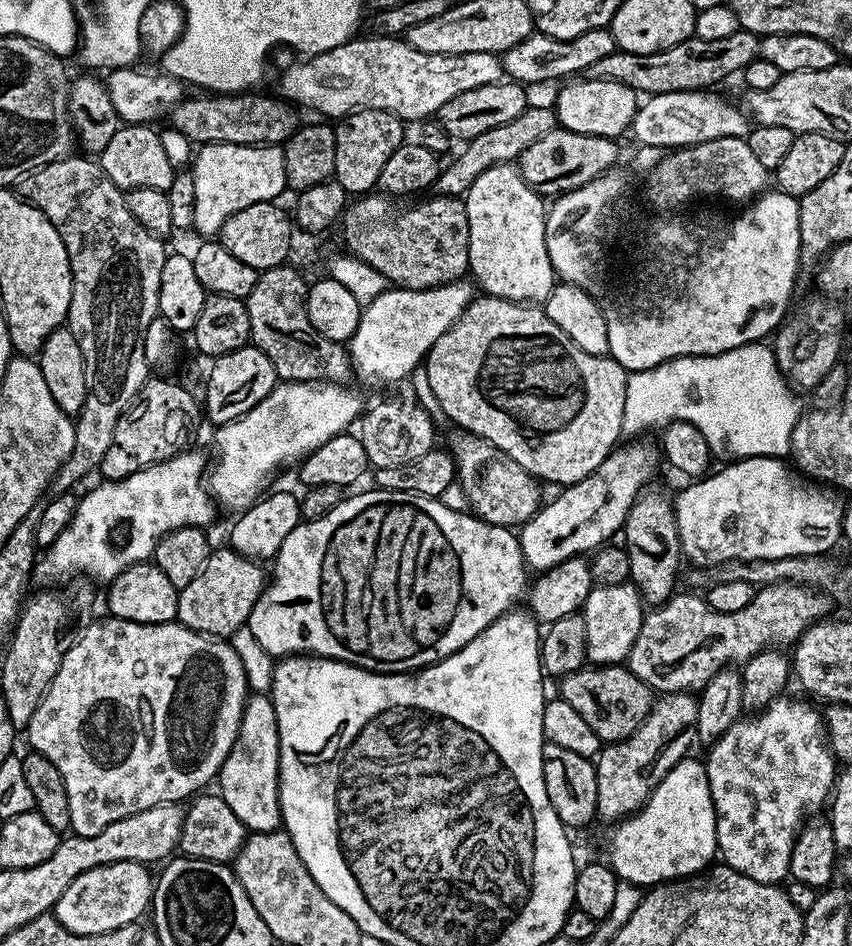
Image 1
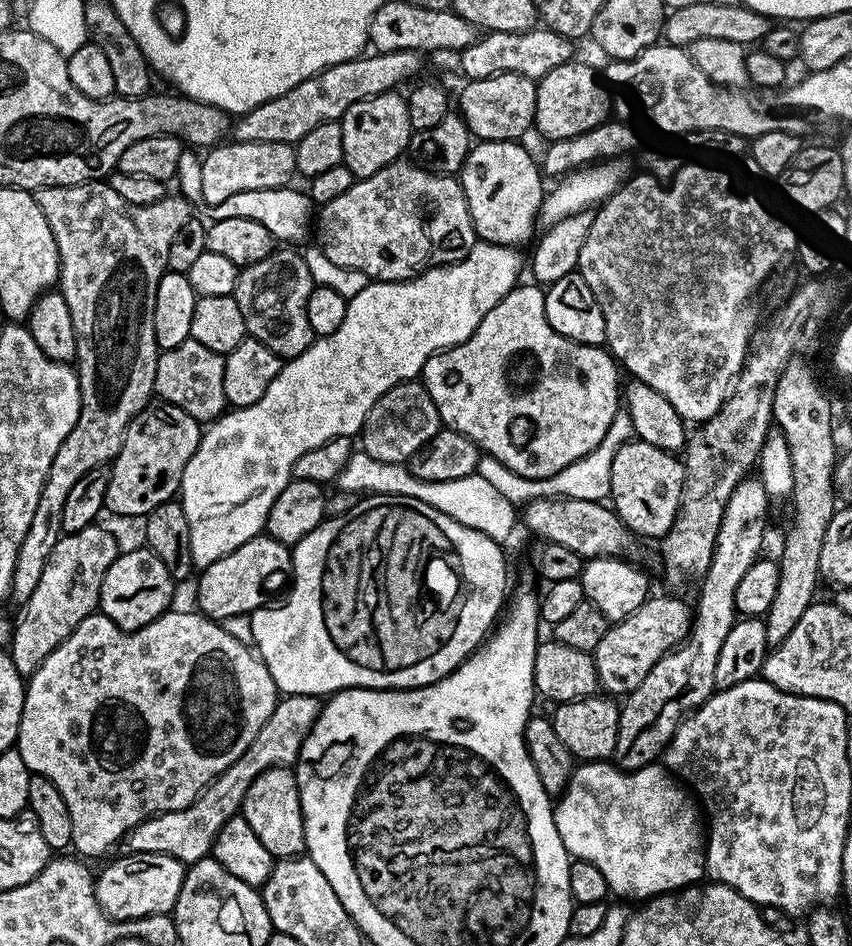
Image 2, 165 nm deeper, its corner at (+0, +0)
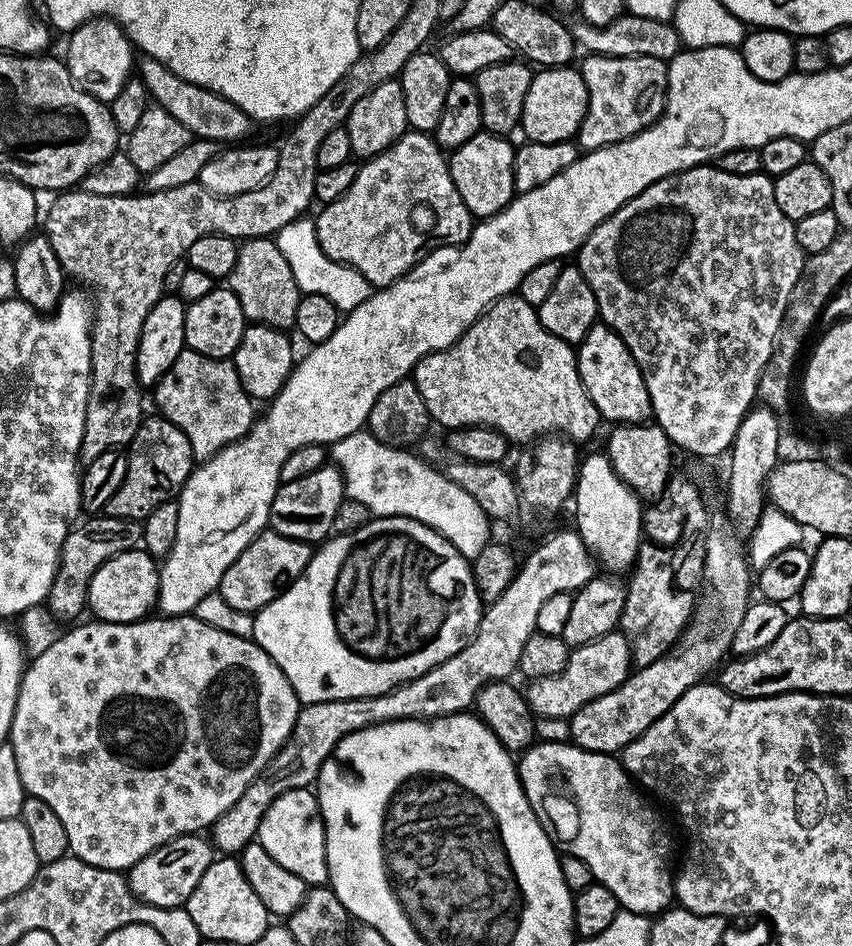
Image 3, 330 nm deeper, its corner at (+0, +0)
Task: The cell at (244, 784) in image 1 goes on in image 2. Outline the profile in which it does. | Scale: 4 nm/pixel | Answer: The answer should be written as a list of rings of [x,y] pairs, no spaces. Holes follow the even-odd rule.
[[[273,766],[267,768],[246,790],[242,815],[250,822],[250,830],[258,834],[262,846],[270,850],[274,858],[298,856],[305,851],[304,819],[300,809],[300,795],[296,785],[296,774],[291,767]]]

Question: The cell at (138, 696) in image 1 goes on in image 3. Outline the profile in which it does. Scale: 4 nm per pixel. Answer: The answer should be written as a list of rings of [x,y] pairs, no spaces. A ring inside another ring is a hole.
[[[160,614],[157,617],[157,620],[145,618],[129,624],[96,620],[92,624],[77,623],[72,626],[77,628],[72,628],[69,632],[68,629],[61,631],[54,646],[49,646],[25,667],[18,690],[18,706],[14,710],[10,743],[18,762],[18,774],[25,793],[46,802],[46,806],[50,806],[50,810],[58,814],[62,830],[66,830],[68,852],[71,855],[90,866],[115,872],[134,867],[143,856],[174,838],[200,834],[211,829],[212,823],[222,818],[222,814],[226,814],[226,810],[230,810],[230,806],[234,806],[234,802],[238,802],[238,798],[246,794],[246,786],[253,784],[279,754],[294,730],[294,722],[302,707],[286,674],[282,674],[280,667],[256,645],[255,640],[226,634],[226,630],[206,626],[206,622],[199,620],[195,614]]]

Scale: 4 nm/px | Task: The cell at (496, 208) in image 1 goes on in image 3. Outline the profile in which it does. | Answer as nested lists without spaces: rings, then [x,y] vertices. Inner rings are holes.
[[[481,130],[470,142],[458,146],[448,160],[448,173],[473,217],[483,218],[498,214],[511,204],[516,187],[514,186],[514,158],[516,148],[500,134]]]

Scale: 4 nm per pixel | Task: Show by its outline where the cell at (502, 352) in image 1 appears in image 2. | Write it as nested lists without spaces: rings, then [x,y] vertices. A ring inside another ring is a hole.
[[[536,282],[529,283],[521,283],[505,294],[502,302],[498,302],[498,306],[494,306],[494,310],[490,310],[486,314],[486,318],[482,318],[482,322],[478,322],[474,334],[470,334],[470,338],[466,338],[466,342],[433,354],[424,367],[422,383],[428,389],[434,406],[438,406],[440,422],[444,428],[452,428],[455,432],[466,434],[466,438],[470,438],[480,447],[481,453],[493,456],[518,475],[528,479],[540,479],[550,478],[551,475],[558,474],[560,470],[565,470],[566,466],[570,466],[571,463],[582,459],[584,455],[590,454],[602,442],[616,412],[621,407],[622,384],[620,388],[620,376],[616,373],[617,361],[603,347],[575,344],[573,340],[567,340],[562,334],[558,334],[554,330],[554,326],[550,326],[550,322],[546,318],[545,289]]]

